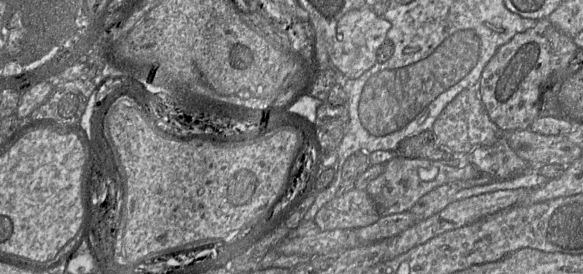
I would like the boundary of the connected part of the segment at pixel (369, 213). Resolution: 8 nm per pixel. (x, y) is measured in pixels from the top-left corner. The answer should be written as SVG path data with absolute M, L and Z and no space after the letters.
M351 189L334 197L317 212L314 222L321 231L369 226L380 218L365 190Z

